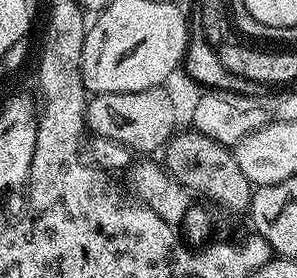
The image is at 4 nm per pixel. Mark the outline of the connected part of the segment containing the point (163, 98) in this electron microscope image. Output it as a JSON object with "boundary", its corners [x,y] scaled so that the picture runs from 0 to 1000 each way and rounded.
{"boundary":[[[562,317],[495,320],[448,335],[330,335],[296,349],[290,450],[320,489],[397,500],[471,558],[549,540],[596,475],[593,392]]]}

